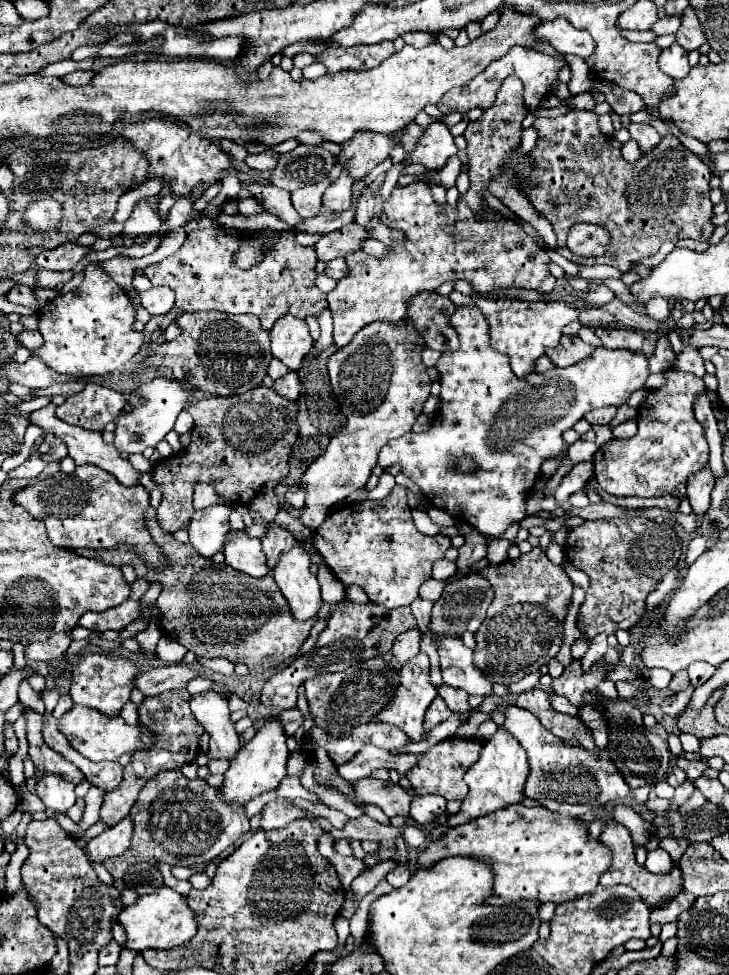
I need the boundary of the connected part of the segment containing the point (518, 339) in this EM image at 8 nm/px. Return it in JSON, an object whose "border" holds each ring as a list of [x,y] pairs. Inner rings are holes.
{"border":[[[594,285],[586,295],[580,297],[584,301],[584,307],[576,307],[574,303],[562,301],[522,301],[522,299],[508,299],[508,297],[494,297],[494,299],[472,299],[464,297],[458,291],[450,293],[450,299],[454,305],[478,305],[480,311],[486,315],[490,323],[490,341],[496,351],[502,351],[510,357],[512,371],[518,379],[524,379],[526,375],[534,373],[536,359],[546,353],[546,349],[556,347],[562,337],[562,327],[570,321],[576,321],[578,315],[584,309],[590,307],[602,307],[608,301],[614,299],[614,293],[606,285]],[[544,349],[544,351],[542,351]]]}

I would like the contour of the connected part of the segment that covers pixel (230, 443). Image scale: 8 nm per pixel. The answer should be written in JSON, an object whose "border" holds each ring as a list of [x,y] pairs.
{"border":[[[258,385],[244,395],[204,397],[192,403],[188,411],[194,417],[190,447],[154,467],[154,481],[164,495],[156,509],[156,519],[168,533],[188,529],[194,513],[192,491],[198,481],[214,485],[214,489],[232,503],[248,503],[258,495],[266,481],[286,477],[288,455],[298,437],[298,403],[280,397],[272,387],[264,385]]]}

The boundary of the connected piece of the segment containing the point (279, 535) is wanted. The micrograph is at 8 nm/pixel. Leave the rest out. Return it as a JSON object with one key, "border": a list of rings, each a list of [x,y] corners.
{"border":[[[268,525],[268,535],[262,539],[262,547],[268,557],[266,565],[270,569],[274,569],[278,563],[278,555],[282,555],[282,551],[288,551],[290,547],[294,547],[294,543],[296,543],[296,537],[290,531],[276,527],[276,525]]]}

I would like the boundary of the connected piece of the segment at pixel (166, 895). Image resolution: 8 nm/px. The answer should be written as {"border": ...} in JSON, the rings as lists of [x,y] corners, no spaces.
{"border":[[[162,887],[152,895],[142,895],[130,907],[124,907],[118,915],[118,923],[126,931],[124,947],[140,953],[144,949],[172,949],[190,941],[196,935],[196,919],[186,899],[172,891],[170,887]]]}

